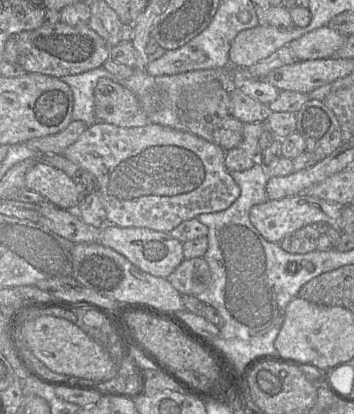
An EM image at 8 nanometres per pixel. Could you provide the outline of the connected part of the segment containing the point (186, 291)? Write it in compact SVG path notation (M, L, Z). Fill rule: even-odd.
M203 257L184 259L166 278L182 295L196 296L211 283L209 265Z

